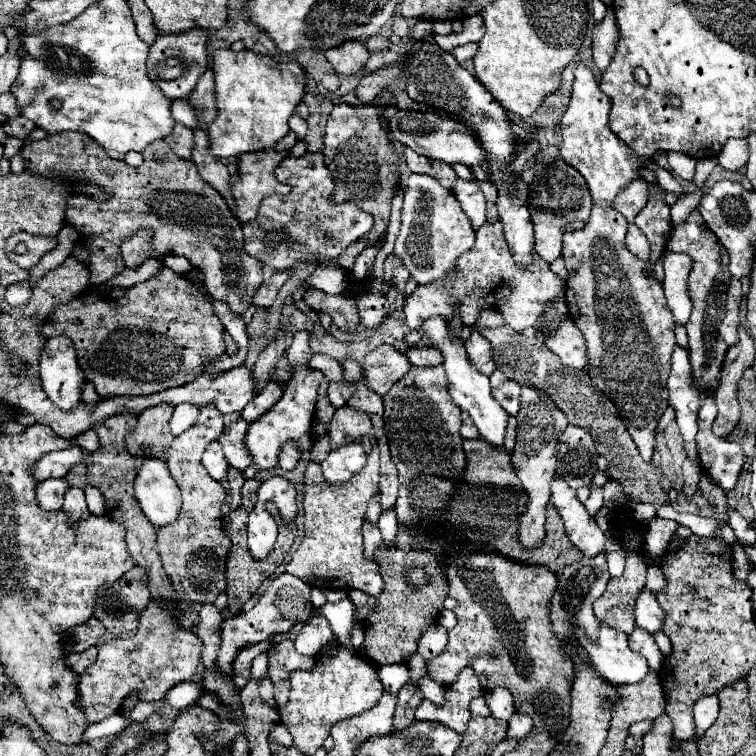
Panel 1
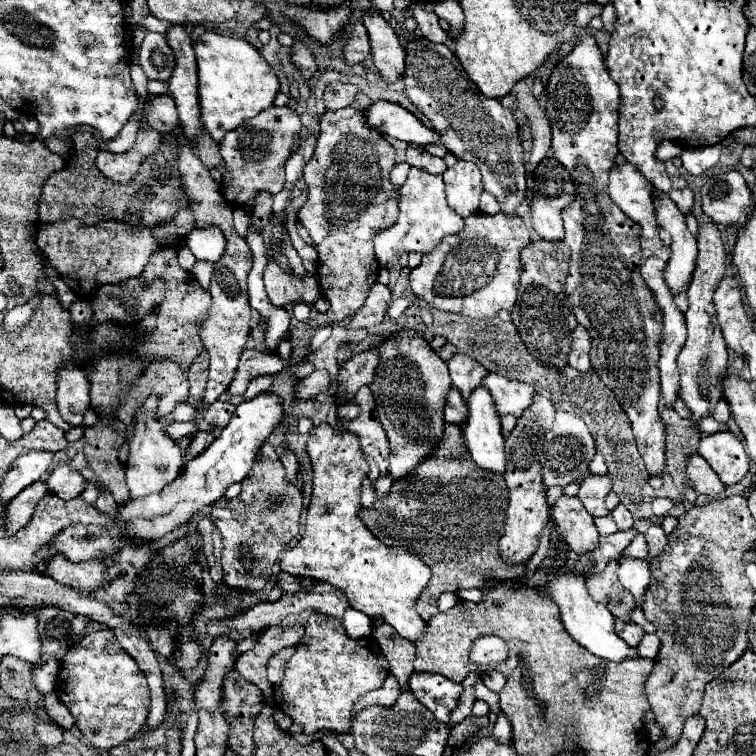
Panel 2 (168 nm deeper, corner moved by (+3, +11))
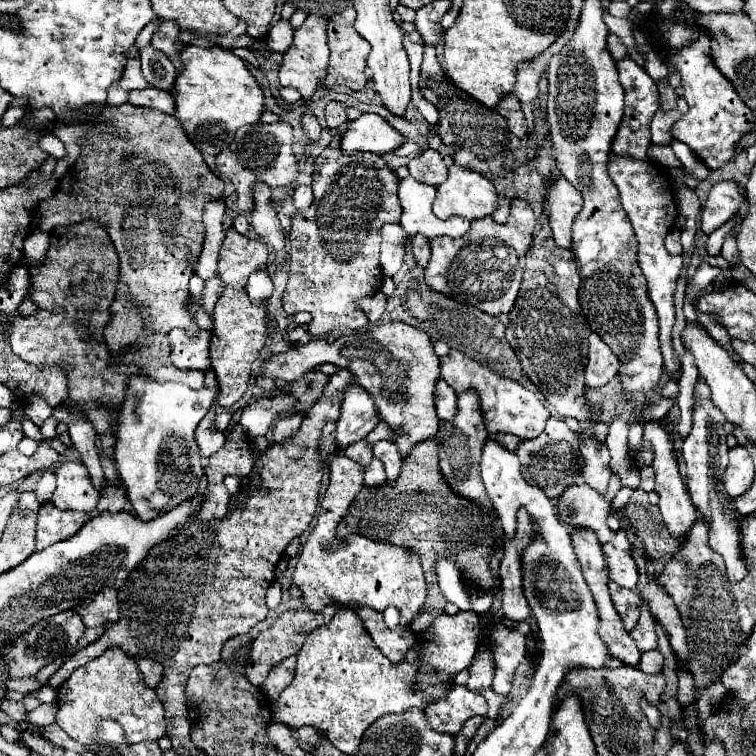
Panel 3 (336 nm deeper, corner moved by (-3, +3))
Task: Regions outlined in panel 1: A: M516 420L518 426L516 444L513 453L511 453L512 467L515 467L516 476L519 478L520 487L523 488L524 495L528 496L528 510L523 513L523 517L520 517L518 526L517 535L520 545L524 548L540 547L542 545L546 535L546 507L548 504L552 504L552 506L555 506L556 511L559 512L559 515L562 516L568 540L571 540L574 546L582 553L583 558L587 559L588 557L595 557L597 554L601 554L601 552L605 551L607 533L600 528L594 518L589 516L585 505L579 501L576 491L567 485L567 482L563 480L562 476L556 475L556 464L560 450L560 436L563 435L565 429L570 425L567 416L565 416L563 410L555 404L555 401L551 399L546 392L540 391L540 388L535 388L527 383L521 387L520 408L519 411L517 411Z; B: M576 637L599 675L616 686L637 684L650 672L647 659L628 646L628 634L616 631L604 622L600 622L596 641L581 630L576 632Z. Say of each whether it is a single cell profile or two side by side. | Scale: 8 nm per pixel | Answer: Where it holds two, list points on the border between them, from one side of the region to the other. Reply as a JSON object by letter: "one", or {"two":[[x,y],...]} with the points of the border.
{"A":{"two":[[555,474],[549,482],[550,503]]},"B":"one"}

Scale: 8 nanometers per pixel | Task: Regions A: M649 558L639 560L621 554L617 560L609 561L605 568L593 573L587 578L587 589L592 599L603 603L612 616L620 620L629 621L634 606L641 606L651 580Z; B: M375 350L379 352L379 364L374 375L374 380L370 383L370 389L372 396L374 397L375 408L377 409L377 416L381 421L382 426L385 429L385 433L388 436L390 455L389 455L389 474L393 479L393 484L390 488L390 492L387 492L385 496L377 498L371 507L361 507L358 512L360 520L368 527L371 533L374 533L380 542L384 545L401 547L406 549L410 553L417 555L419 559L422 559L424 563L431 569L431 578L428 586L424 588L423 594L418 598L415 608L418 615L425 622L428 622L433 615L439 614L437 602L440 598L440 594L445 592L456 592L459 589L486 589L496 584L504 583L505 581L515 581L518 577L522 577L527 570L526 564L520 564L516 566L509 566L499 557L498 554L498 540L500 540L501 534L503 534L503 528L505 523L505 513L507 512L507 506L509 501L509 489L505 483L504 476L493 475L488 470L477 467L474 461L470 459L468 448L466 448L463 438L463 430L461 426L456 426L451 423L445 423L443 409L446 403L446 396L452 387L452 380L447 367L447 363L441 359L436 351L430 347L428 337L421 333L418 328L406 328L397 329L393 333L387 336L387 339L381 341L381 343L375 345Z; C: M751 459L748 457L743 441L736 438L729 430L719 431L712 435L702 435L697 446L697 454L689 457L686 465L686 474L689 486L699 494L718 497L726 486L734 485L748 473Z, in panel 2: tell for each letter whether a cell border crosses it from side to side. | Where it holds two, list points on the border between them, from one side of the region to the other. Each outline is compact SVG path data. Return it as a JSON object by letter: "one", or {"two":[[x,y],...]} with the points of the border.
{"A":{"two":[[617,560],[617,578],[633,596],[635,605]]},"B":{"two":[[445,423],[438,442],[426,458],[406,475],[393,480]]},"C":{"two":[[697,454],[706,461],[725,486]]}}

